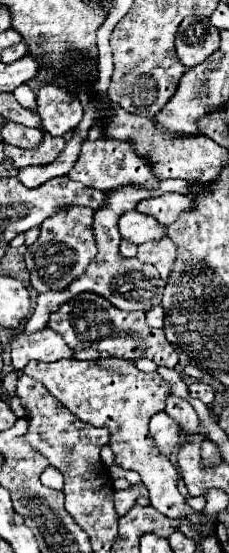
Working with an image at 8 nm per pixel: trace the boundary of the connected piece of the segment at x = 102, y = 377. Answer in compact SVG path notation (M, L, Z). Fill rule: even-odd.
M69 358L51 364L29 362L23 372L35 380L41 380L49 394L55 396L81 422L107 426L111 430L109 444L117 456L115 462L125 470L139 472L141 482L149 492L151 506L167 518L187 518L201 532L207 522L205 514L187 506L185 498L177 490L178 471L169 458L159 452L153 438L149 436L149 420L153 414L165 410L165 400L171 392L169 382L165 382L159 372L141 372L131 360L121 358L99 358L93 362L79 362Z

